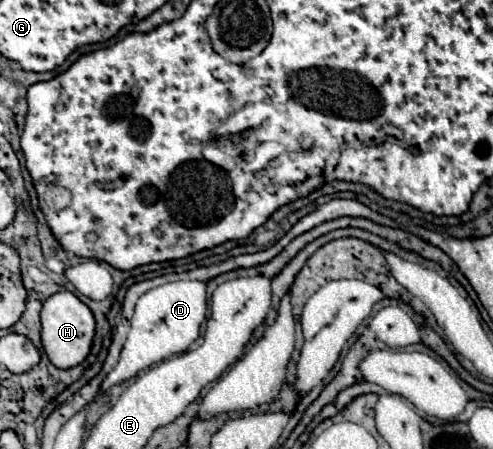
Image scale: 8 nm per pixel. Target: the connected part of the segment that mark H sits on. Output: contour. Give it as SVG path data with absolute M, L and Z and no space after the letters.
M61 290L45 300L41 310L41 326L43 348L57 368L73 368L87 358L95 334L95 318L73 292Z

